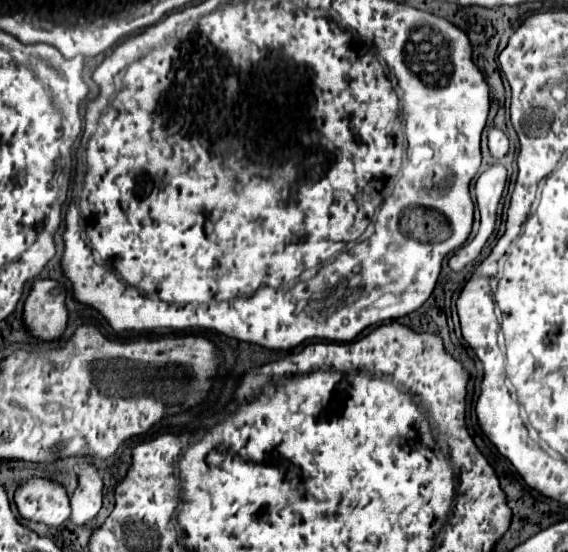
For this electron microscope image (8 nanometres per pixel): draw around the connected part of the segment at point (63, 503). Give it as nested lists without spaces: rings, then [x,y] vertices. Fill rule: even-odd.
[[[30,478],[16,488],[16,508],[22,518],[60,526],[70,516],[70,498],[66,488],[48,478]]]

